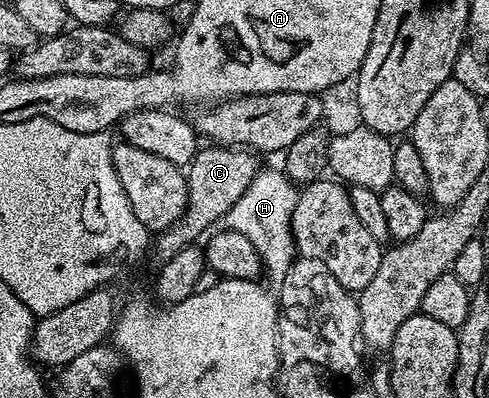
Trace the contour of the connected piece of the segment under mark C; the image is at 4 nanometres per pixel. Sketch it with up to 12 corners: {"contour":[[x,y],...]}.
{"contour":[[207,147],[187,166],[188,206],[155,238],[157,262],[223,222],[258,172],[255,152]]}

